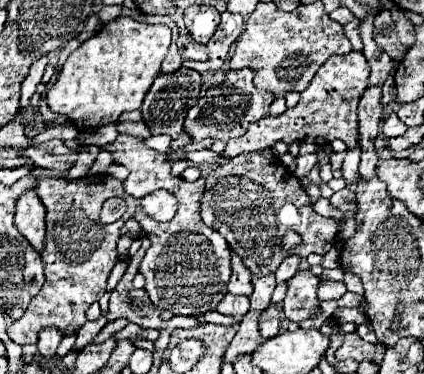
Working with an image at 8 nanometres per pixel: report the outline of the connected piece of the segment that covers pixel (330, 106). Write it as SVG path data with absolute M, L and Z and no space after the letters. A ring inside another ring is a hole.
M348 52L342 56L330 56L312 78L310 86L300 94L300 102L294 108L288 108L280 116L266 116L260 122L252 124L250 130L234 140L226 142L222 152L224 158L234 158L242 152L270 148L274 142L282 140L286 144L292 142L312 142L324 146L326 142L340 138L346 142L348 148L356 146L358 140L358 120L356 120L356 106L360 96L366 90L368 78L368 60L362 52Z

